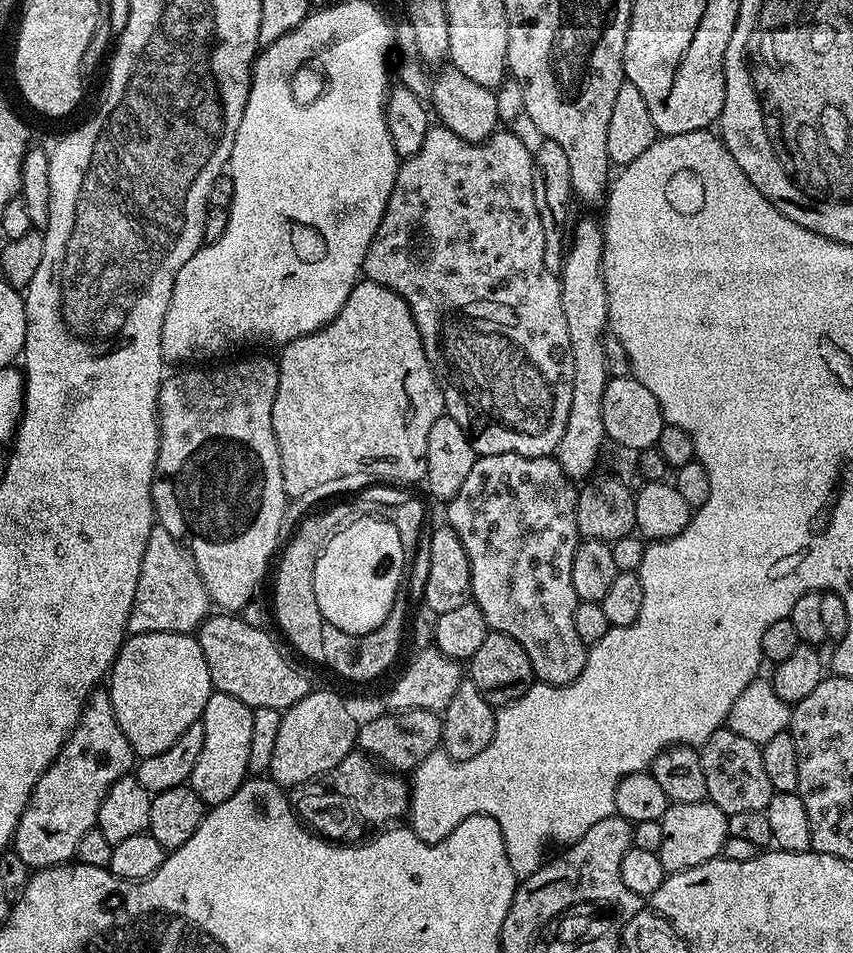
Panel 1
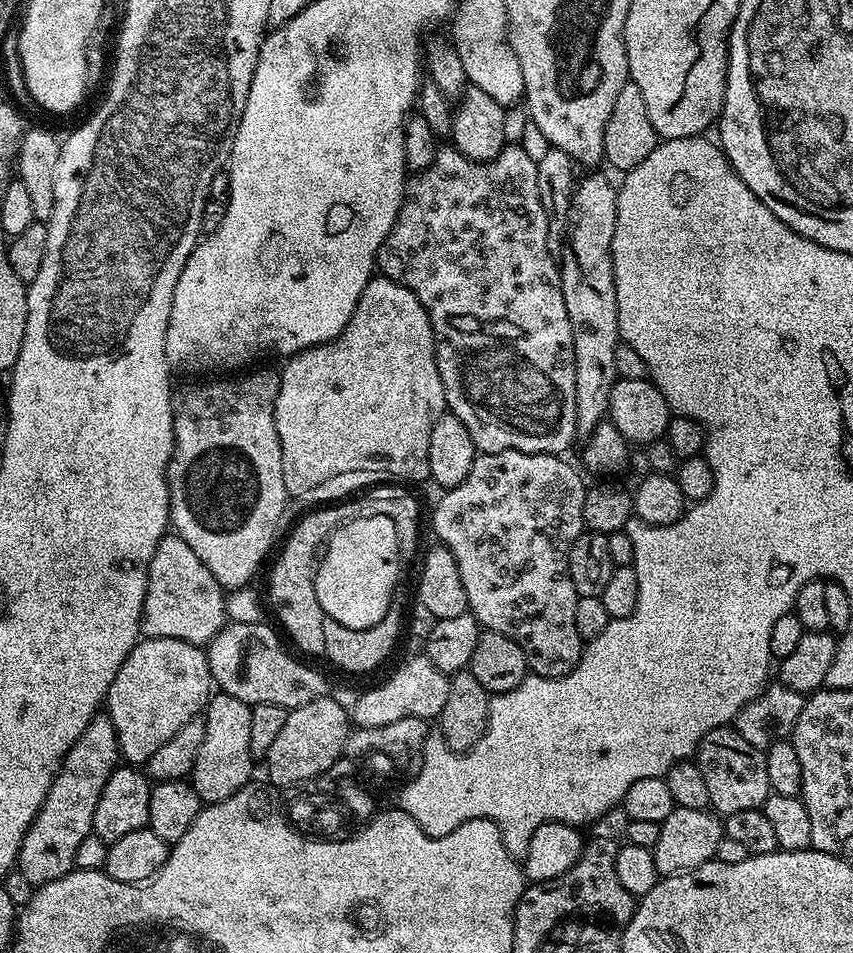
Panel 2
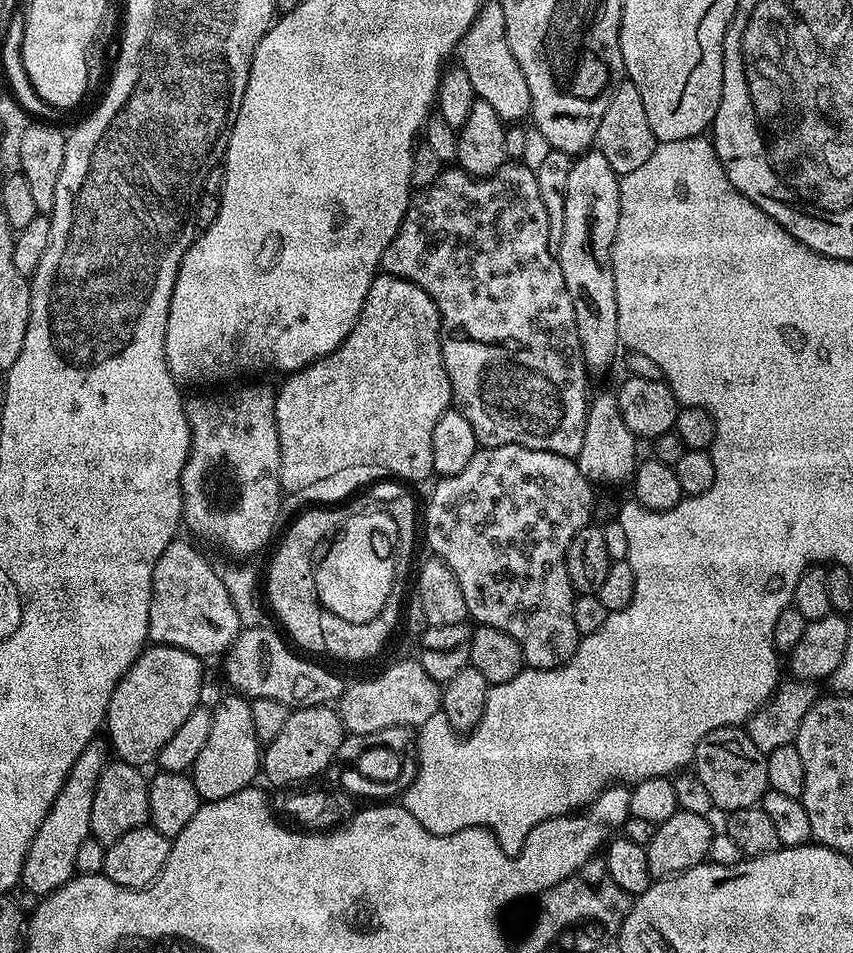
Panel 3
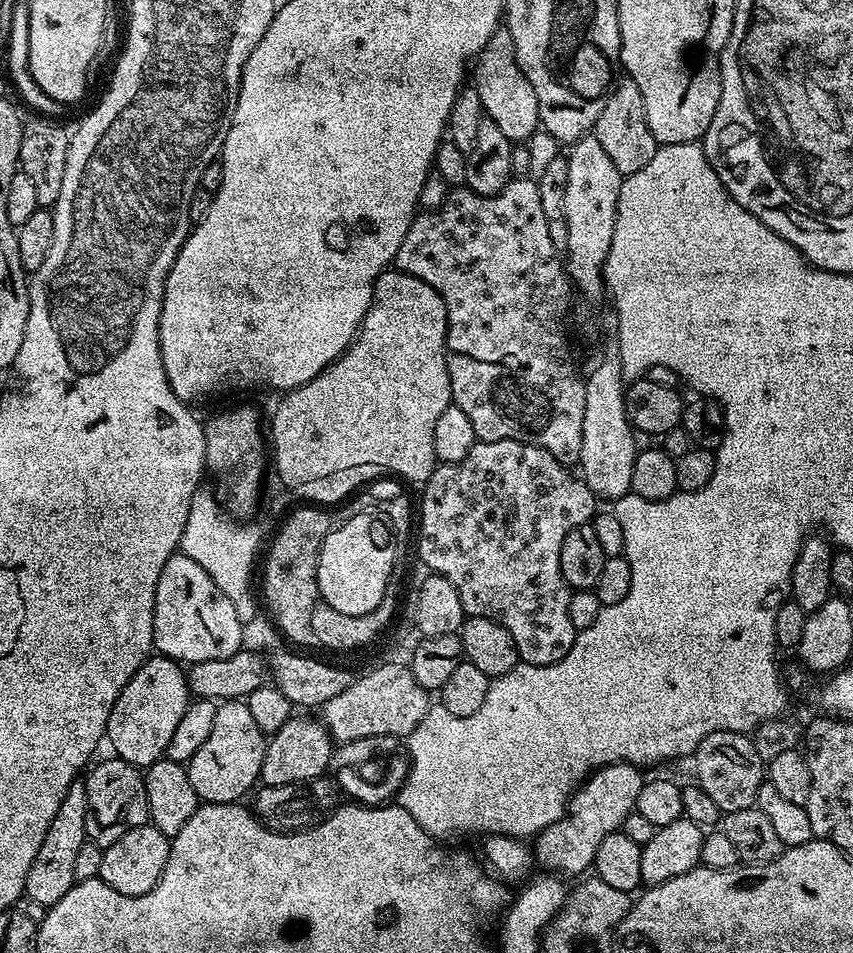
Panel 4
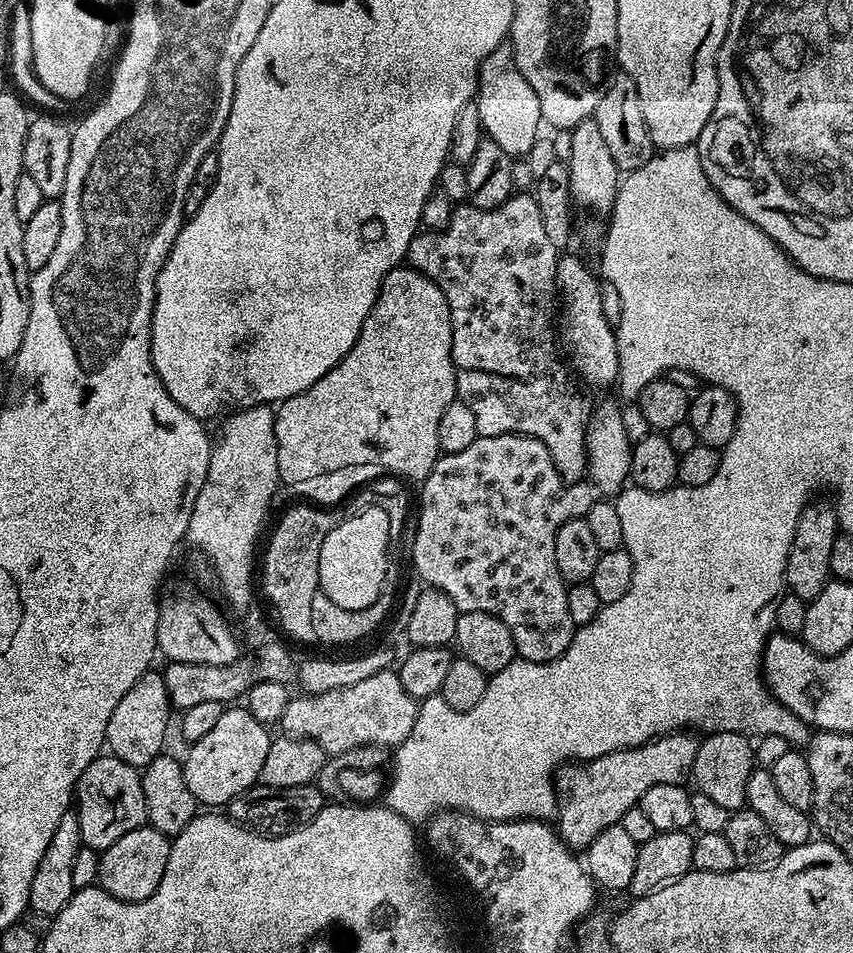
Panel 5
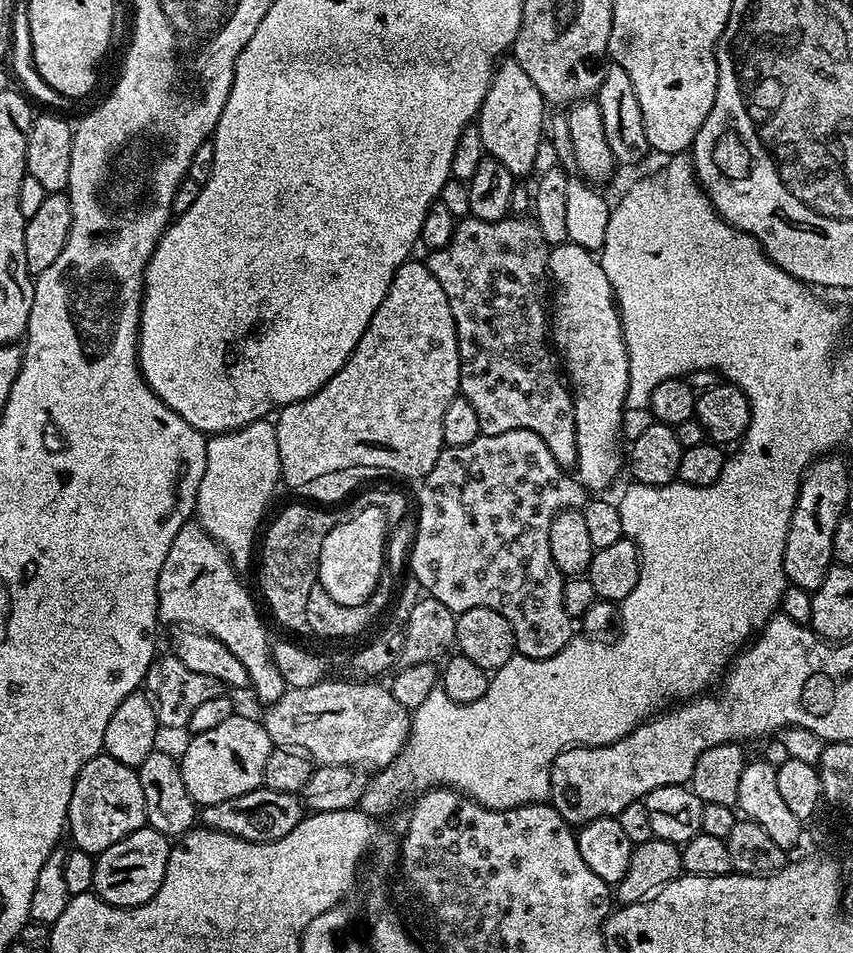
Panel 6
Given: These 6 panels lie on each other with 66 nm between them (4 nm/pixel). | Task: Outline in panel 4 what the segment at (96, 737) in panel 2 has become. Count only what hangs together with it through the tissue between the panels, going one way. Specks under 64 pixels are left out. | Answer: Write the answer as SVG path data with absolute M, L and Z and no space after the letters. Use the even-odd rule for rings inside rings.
M83 783L71 784L66 790L66 798L62 798L62 806L58 806L58 814L50 822L50 830L46 830L46 838L42 838L42 846L38 854L34 854L34 862L30 865L30 874L26 874L24 895L34 898L34 902L42 902L42 906L52 908L58 898L66 895L76 883L74 862L78 859L78 850L86 842L86 790Z

